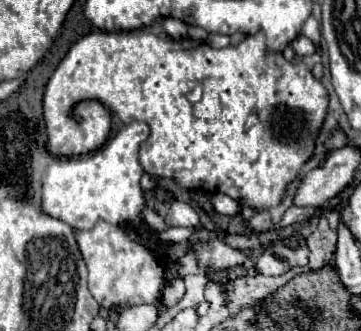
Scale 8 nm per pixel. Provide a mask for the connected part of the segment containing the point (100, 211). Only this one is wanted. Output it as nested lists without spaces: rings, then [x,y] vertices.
[[[136,120],[124,124],[114,140],[110,138],[94,152],[68,162],[52,162],[42,172],[42,210],[58,220],[64,220],[74,230],[90,230],[98,220],[112,224],[130,222],[132,226],[144,226],[148,230],[142,210],[136,210],[144,206],[144,192],[140,188],[144,170],[138,160],[138,150],[148,134],[148,124]]]

